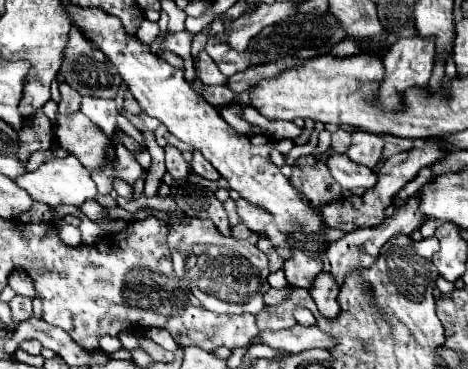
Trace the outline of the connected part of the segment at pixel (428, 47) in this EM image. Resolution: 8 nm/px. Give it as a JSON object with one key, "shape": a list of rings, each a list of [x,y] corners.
{"shape":[[[415,36],[415,38],[401,38],[395,44],[391,44],[389,50],[385,52],[385,78],[379,88],[377,100],[381,100],[381,104],[387,108],[401,108],[401,98],[399,98],[401,92],[405,92],[411,86],[423,88],[429,84],[435,56],[437,52],[435,52],[433,38]]]}

